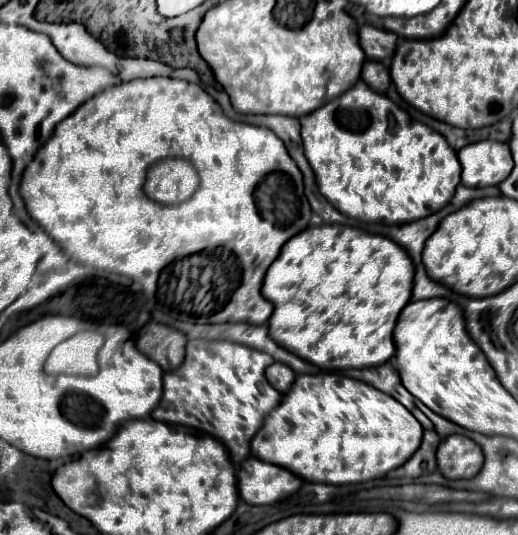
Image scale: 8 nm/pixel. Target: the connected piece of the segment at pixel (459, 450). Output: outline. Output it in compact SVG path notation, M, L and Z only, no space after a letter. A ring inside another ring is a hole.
M453 434L441 442L437 450L437 466L449 480L473 478L483 466L483 450L471 438Z

